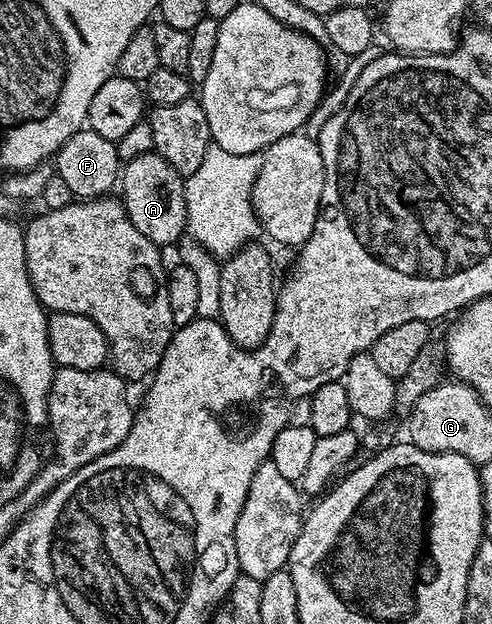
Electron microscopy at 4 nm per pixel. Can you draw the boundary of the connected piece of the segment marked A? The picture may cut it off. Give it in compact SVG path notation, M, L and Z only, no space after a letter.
M152 151L124 161L119 173L119 199L127 210L127 218L143 238L151 238L159 246L176 245L186 235L187 202L185 177L181 176L159 153Z

